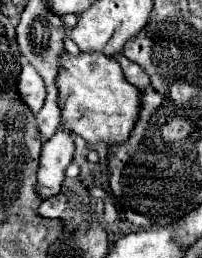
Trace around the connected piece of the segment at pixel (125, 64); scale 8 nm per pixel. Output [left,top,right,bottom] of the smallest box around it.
[115,54,149,88]

